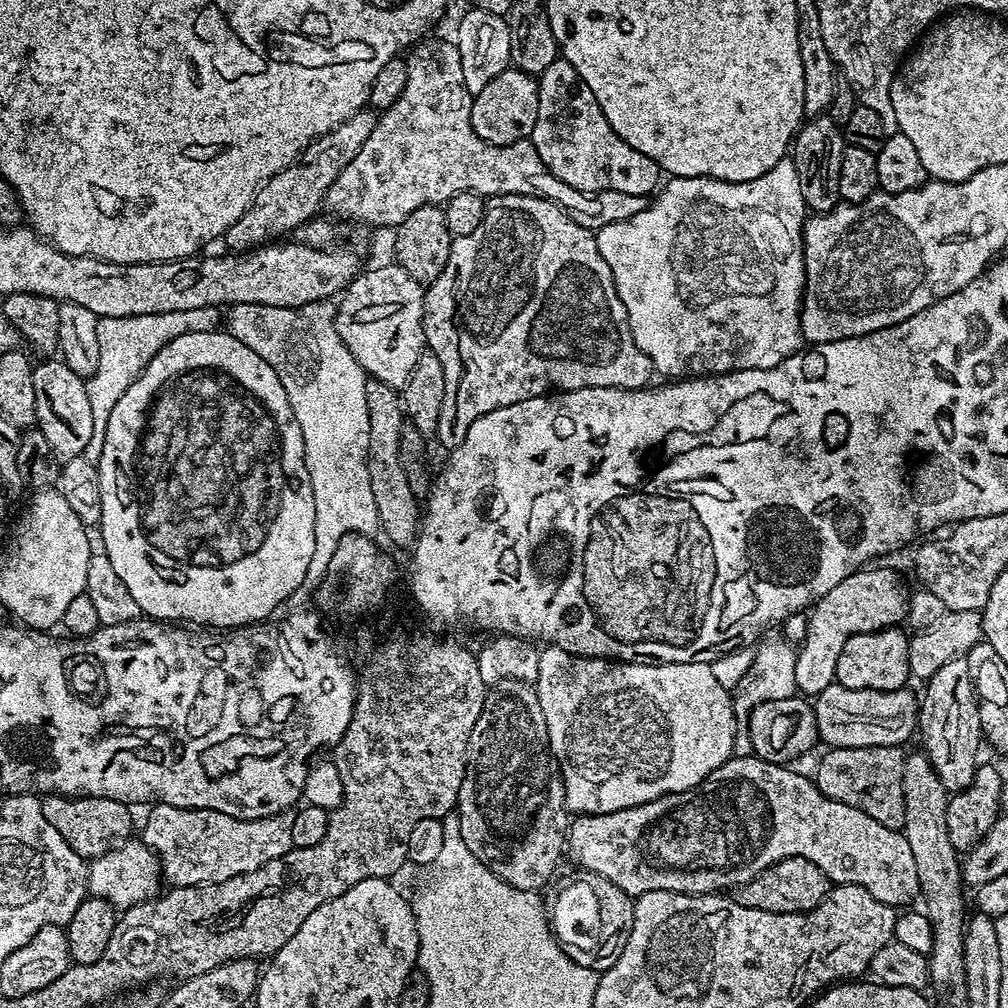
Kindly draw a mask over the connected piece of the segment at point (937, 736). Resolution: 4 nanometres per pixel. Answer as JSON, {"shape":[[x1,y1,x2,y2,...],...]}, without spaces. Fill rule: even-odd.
{"shape":[[967,659,946,662,946,666,931,676,923,688,924,696,922,692,918,700,918,740,920,736,924,743,922,751,934,766,942,786,948,793,955,794,970,786,982,760,980,715]]}

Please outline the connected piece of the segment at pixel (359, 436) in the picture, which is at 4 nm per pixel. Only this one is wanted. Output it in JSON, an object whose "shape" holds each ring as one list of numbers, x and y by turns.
{"shape":[[319,300,306,306,297,308,283,308,282,306,262,306,261,304,233,304,226,312,226,330,238,342,245,346,250,346,258,358,262,358,274,369,274,374,278,374,278,382,282,382,282,390,286,390,286,398,290,398,290,410,294,410,294,418,298,422,298,430,302,430,302,442,304,443,304,461,306,470,310,474,310,486,314,486,314,558,310,558,310,570,306,570,306,578,302,578,300,592,315,593,319,589,320,583,324,580,324,575,328,572,330,560,334,558,334,552,338,550,338,542,342,542,344,536,351,532,361,534,372,534,380,527,378,518,378,506,374,506,374,493,370,490,370,470,368,469,368,447,370,446,370,414,366,414,366,382,369,377,366,375,364,367,346,350,342,338,336,329,336,304,332,300]]}

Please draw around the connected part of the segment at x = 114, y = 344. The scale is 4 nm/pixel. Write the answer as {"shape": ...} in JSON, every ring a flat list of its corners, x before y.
{"shape":[[202,306,198,310,174,310,170,314,138,314,130,318,101,316,98,322,98,366,94,370,94,374,87,377,86,380,90,411,94,417,94,434,90,434,90,446,86,446,83,456,90,462,99,465,102,458,102,442,106,440,106,422,110,422,110,410,114,410,118,398,122,398,122,394,126,394,126,390,130,390,130,386,134,386,134,382,140,377,142,370,146,370,150,358,154,358,154,354,158,354,158,350,162,350,162,346,166,346,166,342,174,342,174,338,191,332,214,332,221,327,221,324,221,309,210,306]]}

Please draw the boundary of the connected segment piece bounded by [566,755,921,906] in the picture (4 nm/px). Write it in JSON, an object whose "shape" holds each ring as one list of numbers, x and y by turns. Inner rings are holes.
{"shape":[[733,755,731,760,726,761,722,766,718,766,718,770,714,770,697,788,692,788,689,792,675,792,645,804,630,806,626,810,618,810,601,816,577,815,568,825,568,835,566,837,567,855,569,857,572,855,584,867,581,869,585,873,601,876,610,882,614,882,614,886,618,886,627,896,633,898,642,894,650,894,650,890,670,890,671,892,694,894,695,896,706,896,719,893,721,890,728,890,724,888,735,890,741,888,746,882,750,882,750,878,754,878,762,870,769,868,771,864,777,864,786,858,794,858,795,856,806,858,806,862,814,862,814,866,818,866,818,870,822,870,822,874,826,874,833,885,857,884,866,890,870,890,870,894,874,894,874,898,878,898,878,902,901,906,900,904,908,904,915,896,917,899,921,895,920,883,918,882,918,866,914,866,914,853,910,850,910,842,906,842,903,831,882,826,882,822,874,822,874,818,870,818,870,814,866,814,846,802,826,798,826,794,822,794,818,790,816,783,809,777,807,780,802,773,791,772,790,769,791,767,766,762,762,758,753,755],[752,800,758,807,764,808,764,816,758,817,757,820,752,820]]}

